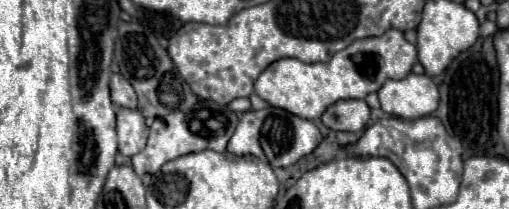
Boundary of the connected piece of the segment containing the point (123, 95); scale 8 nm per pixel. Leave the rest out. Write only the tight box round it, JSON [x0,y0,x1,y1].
[110,73,138,109]

